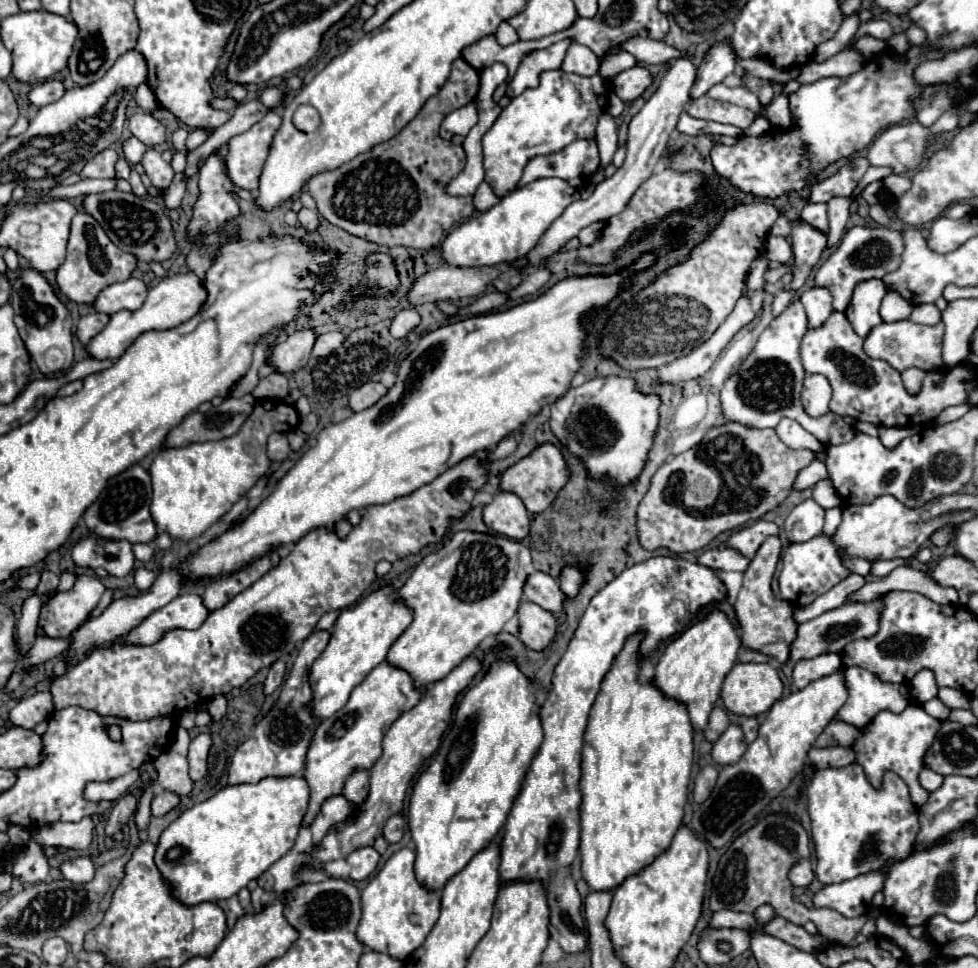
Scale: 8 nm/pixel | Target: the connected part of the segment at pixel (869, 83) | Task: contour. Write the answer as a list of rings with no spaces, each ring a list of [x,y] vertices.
[[[912,48],[902,58],[886,54],[872,60],[846,80],[824,78],[802,84],[798,92],[790,94],[790,112],[796,130],[776,130],[758,138],[742,136],[736,146],[716,144],[712,148],[716,174],[756,196],[776,198],[790,190],[802,190],[808,174],[818,174],[828,164],[852,156],[856,150],[866,148],[878,132],[914,116],[910,98],[920,92],[920,86],[914,82],[912,72],[920,62],[930,58],[940,58],[940,50]]]

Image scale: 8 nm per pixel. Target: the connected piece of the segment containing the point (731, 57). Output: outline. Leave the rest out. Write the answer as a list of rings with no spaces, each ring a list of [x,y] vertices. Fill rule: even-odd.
[[[720,40],[720,42],[714,42],[704,58],[702,58],[702,64],[698,66],[698,72],[696,72],[696,80],[694,80],[694,86],[692,86],[692,98],[696,96],[702,96],[704,92],[708,92],[708,88],[712,88],[714,84],[722,82],[728,74],[736,72],[736,52],[732,48],[732,42],[730,40]]]

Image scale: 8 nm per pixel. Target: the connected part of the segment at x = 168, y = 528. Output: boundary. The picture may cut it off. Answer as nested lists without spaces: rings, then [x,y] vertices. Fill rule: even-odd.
[[[258,400],[248,420],[234,436],[184,448],[162,448],[150,466],[150,512],[156,528],[178,540],[192,540],[204,534],[270,470],[272,462],[266,456],[268,436],[272,432],[288,432],[296,428],[298,422],[300,416],[294,406],[282,400]]]

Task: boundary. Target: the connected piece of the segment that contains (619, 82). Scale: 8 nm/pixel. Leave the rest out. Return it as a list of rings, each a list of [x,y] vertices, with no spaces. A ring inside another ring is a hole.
[[[634,66],[634,68],[628,68],[622,74],[618,74],[612,80],[612,88],[622,102],[632,102],[650,86],[650,82],[652,82],[650,72],[640,66]]]

